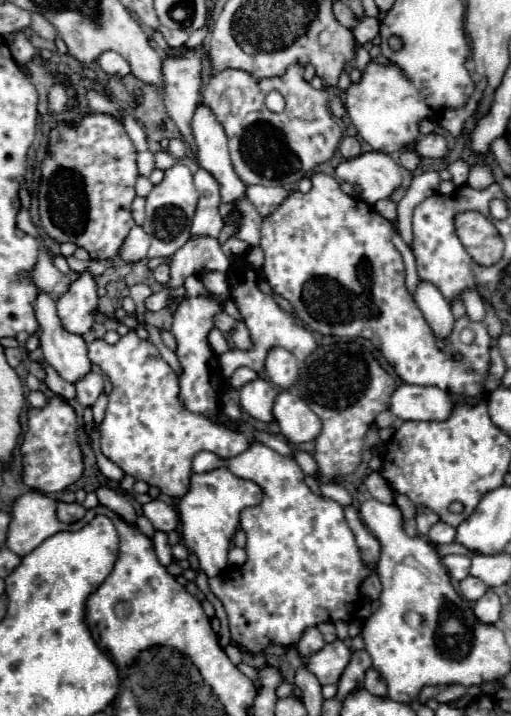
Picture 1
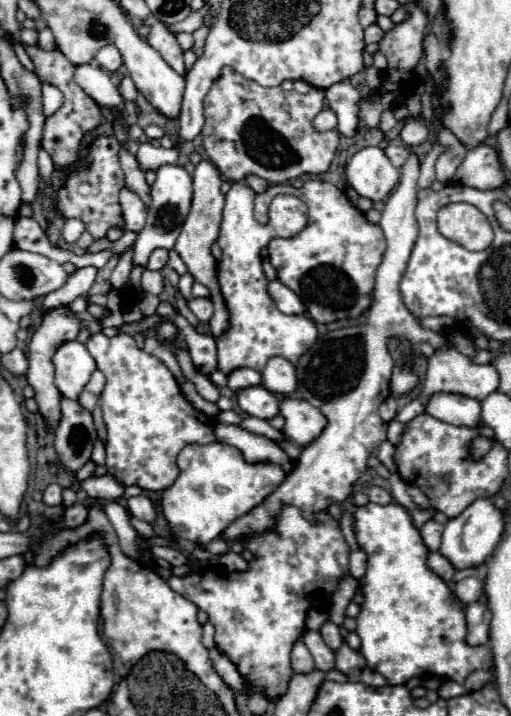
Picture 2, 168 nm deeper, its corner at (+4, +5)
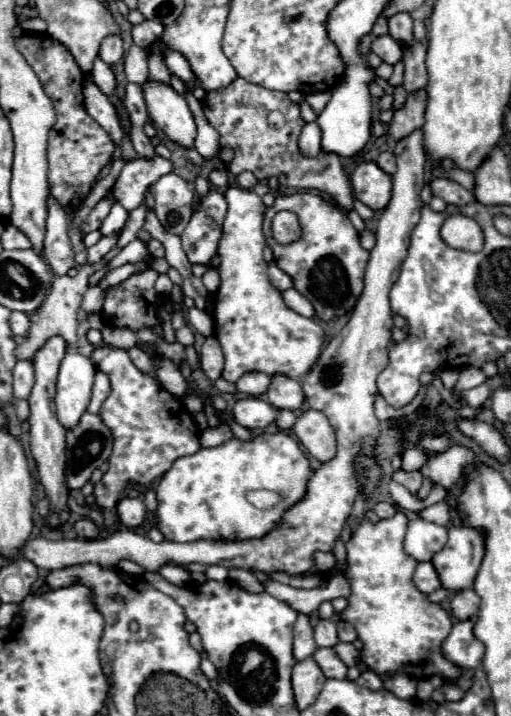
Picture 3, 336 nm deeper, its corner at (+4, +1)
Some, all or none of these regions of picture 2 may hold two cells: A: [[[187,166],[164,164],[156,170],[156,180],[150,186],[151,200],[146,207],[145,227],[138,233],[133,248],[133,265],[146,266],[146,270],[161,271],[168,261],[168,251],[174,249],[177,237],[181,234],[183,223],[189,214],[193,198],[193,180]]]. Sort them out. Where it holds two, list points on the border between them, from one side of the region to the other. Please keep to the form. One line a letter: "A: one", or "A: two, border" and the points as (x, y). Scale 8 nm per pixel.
A: two, border (167, 251), (163, 247), (158, 247), (150, 255), (146, 265)

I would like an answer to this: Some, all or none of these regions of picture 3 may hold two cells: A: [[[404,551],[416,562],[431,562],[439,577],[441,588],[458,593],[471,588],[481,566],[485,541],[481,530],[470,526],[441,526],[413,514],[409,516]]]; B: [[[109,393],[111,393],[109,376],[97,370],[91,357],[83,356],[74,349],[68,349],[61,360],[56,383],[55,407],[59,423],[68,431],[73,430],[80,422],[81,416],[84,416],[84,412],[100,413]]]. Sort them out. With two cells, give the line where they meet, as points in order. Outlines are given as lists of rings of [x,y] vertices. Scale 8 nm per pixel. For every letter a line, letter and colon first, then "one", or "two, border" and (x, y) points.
A: two, border (448, 527), (446, 542), (430, 561)
B: two, border (97, 370), (93, 376), (91, 395), (86, 407), (87, 410)

